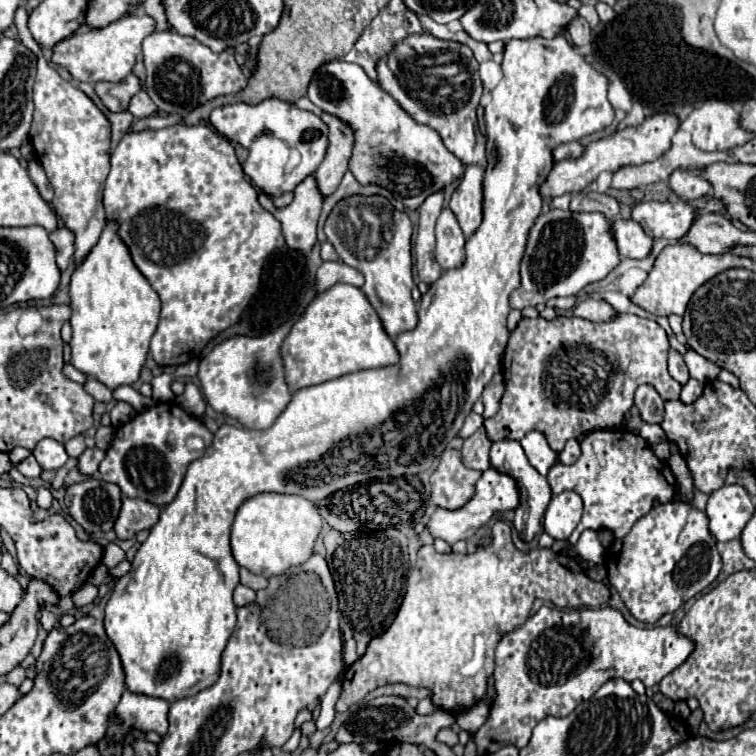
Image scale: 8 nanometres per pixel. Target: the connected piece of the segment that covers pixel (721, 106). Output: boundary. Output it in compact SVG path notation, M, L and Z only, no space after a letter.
M723 100L703 102L681 122L681 130L691 132L693 144L701 150L731 150L737 144L745 144L753 134L737 124L743 103L731 102L732 106Z

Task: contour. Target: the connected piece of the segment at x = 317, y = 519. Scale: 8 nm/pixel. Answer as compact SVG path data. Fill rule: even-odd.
M257 494L241 504L231 528L233 558L241 568L265 578L281 576L293 566L301 566L313 554L323 518L313 502L289 494Z

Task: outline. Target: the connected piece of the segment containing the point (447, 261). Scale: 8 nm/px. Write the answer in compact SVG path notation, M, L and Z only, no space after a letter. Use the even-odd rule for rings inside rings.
M445 208L437 220L437 250L435 258L443 270L461 266L465 236L457 224L455 214Z

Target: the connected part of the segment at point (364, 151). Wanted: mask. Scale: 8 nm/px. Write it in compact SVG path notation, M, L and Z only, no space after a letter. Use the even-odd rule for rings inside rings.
M331 60L325 72L315 72L309 84L309 100L323 112L345 120L355 130L355 148L349 170L361 184L377 182L391 190L409 210L417 210L423 200L461 178L463 164L441 142L439 134L425 124L417 124L381 86L373 84L359 64Z

